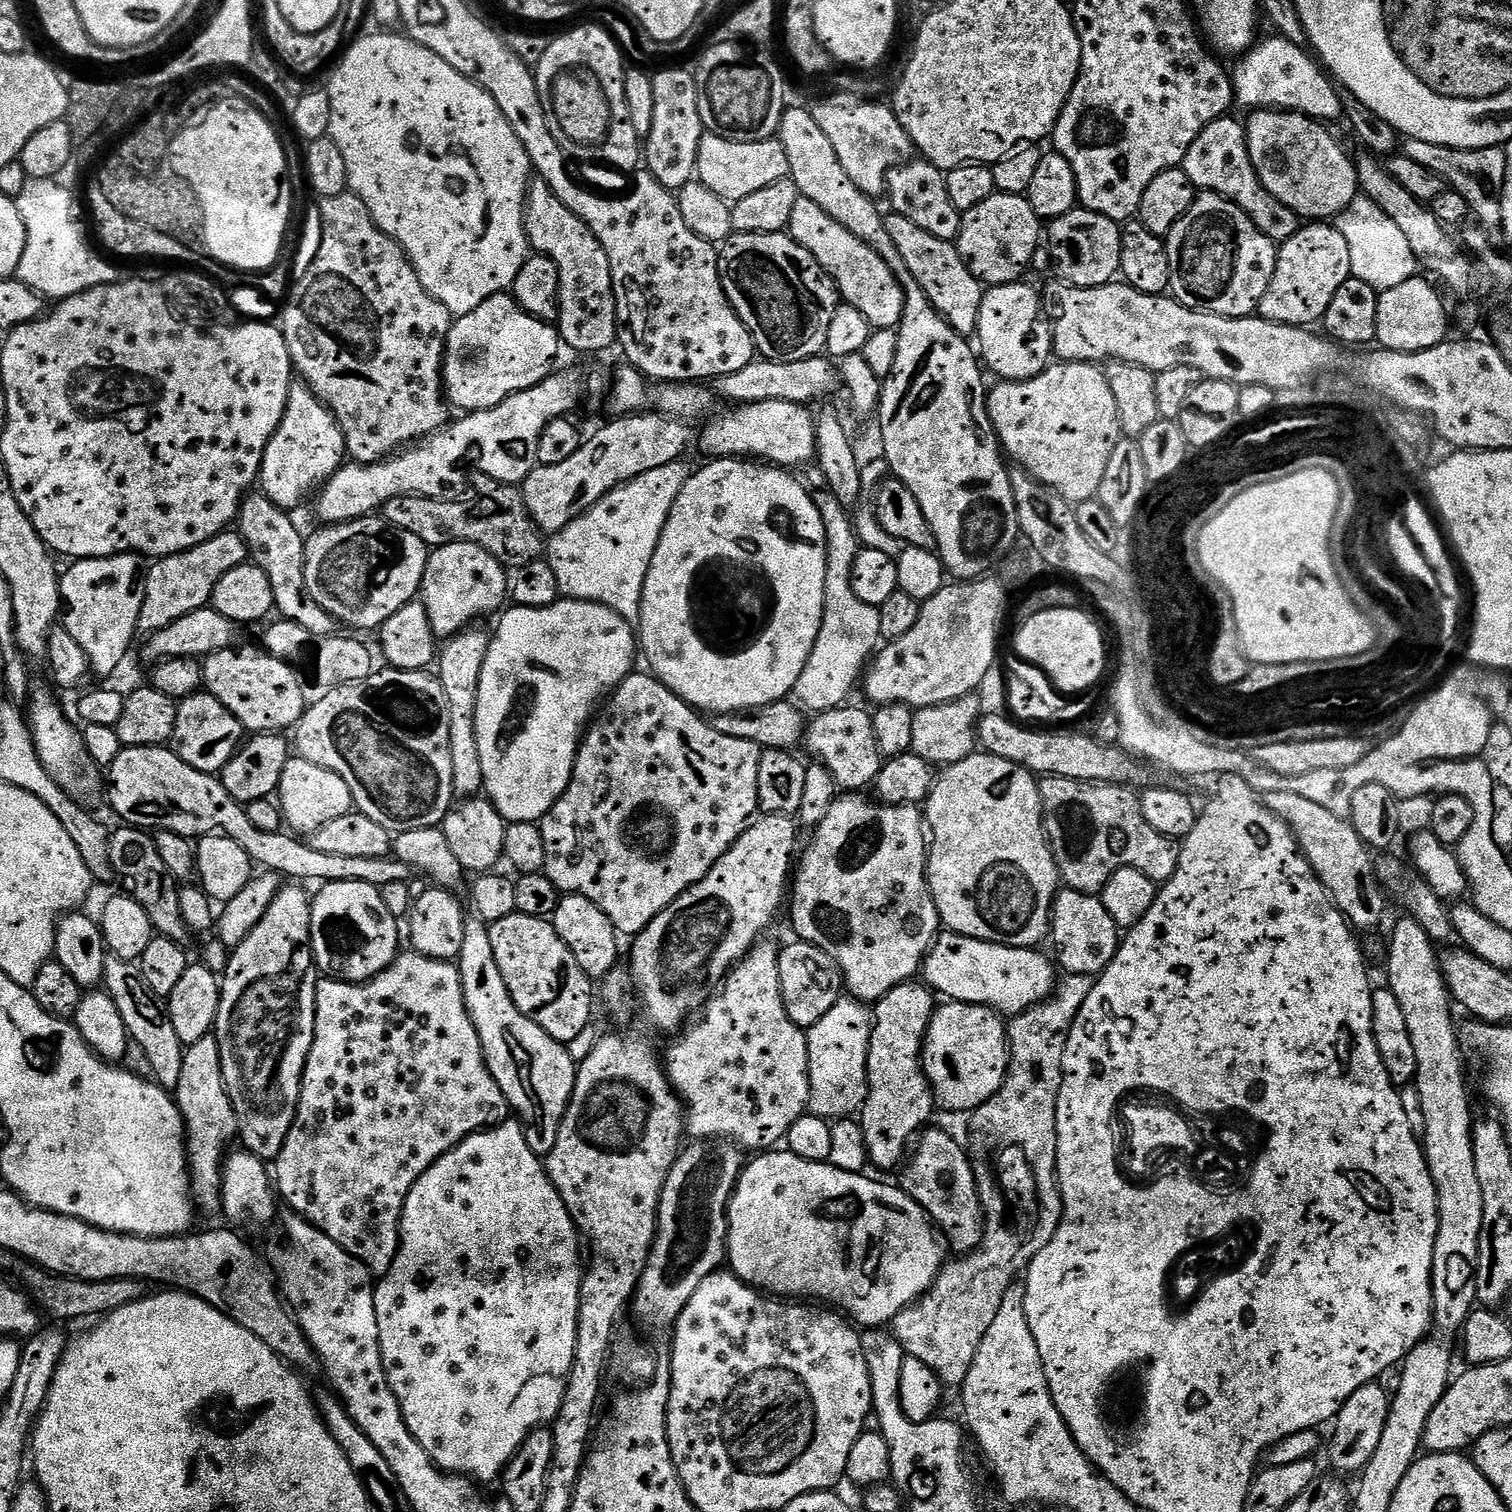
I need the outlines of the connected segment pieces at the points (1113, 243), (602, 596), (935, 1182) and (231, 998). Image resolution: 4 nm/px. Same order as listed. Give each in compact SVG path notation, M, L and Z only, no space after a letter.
M1077 206L1051 221L1046 228L1046 247L1052 253L1055 271L1060 271L1059 279L1073 288L1097 288L1113 283L1120 270L1121 231L1117 221L1083 206Z
M684 462L658 466L658 470L646 470L646 474L607 492L593 508L574 518L574 522L567 524L560 532L551 533L546 544L546 559L554 570L554 578L558 578L561 597L601 604L614 610L624 620L639 621L642 590L646 582L646 570L650 570L650 558L654 558L654 550L658 546L658 538L662 538L674 498L678 498L689 475L690 468Z
M931 1128L915 1141L914 1151L911 1153L912 1161L910 1156L903 1165L905 1168L900 1180L898 1179L899 1187L903 1188L907 1196L914 1198L918 1206L922 1206L924 1213L938 1229L939 1235L946 1241L947 1247L956 1251L953 1253L974 1252L984 1238L986 1224L973 1161L968 1161L969 1153L966 1148L964 1153L963 1146L950 1133L943 1132L940 1128Z
M300 886L281 887L277 896L270 902L269 909L261 921L246 935L244 941L238 945L228 957L228 964L222 973L220 985L220 1005L216 1015L216 1027L214 1035L218 1042L218 1050L222 1058L222 1078L226 1082L226 1090L230 1094L230 1102L234 1106L236 1115L236 1131L238 1140L243 1147L254 1153L254 1155L265 1162L275 1161L288 1137L290 1126L296 1117L296 1107L300 1101L300 1084L304 1081L304 1067L310 1054L310 1046L316 1037L316 985L318 983L318 972L314 967L312 959L312 943L310 942L310 914L312 913L312 902L309 893L304 893Z

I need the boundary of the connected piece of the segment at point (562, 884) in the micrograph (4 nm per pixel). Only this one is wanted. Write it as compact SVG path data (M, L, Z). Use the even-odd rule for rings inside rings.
M633 671L611 693L610 699L603 705L604 713L603 708L599 713L600 721L598 716L580 741L580 750L576 753L576 764L572 767L568 789L538 822L542 846L546 846L544 875L550 878L550 882L554 882L554 886L559 888L561 893L581 896L594 902L594 906L598 906L598 910L602 910L602 914L610 918L617 933L621 937L628 936L627 938L634 938L654 917L662 914L662 910L666 910L670 902L674 902L690 886L702 882L702 878L706 878L706 874L716 865L718 858L722 858L722 854L731 850L734 842L738 842L738 838L742 838L742 834L746 834L746 830L750 830L750 826L755 824L761 815L758 802L758 766L762 750L754 742L722 734L713 728L697 709L675 696L661 680L657 680L647 671L644 672Z

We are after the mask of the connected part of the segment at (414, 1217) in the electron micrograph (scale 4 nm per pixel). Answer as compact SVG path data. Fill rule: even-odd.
M509 1118L509 1119L507 1119L507 1120L505 1120L505 1121L504 1121L504 1123L503 1123L503 1124L501 1124L501 1125L500 1125L500 1127L498 1127L498 1128L490 1128L490 1129L487 1129L487 1130L485 1130L485 1131L482 1131L482 1132L476 1132L476 1133L475 1133L475 1134L473 1134L473 1135L472 1135L472 1136L468 1136L468 1137L467 1137L467 1138L465 1138L465 1139L464 1139L464 1140L463 1140L463 1141L462 1141L462 1142L461 1142L461 1144L460 1144L460 1145L458 1145L458 1147L456 1147L456 1148L451 1148L451 1149L450 1149L450 1151L449 1151L449 1152L447 1152L447 1154L446 1154L446 1155L445 1155L445 1156L443 1156L443 1157L442 1157L442 1158L438 1158L438 1162L434 1162L434 1166L430 1166L430 1170L426 1170L426 1171L425 1171L425 1172L423 1172L423 1174L422 1174L422 1175L421 1175L421 1176L420 1176L420 1177L419 1177L419 1178L418 1178L418 1182L414 1182L414 1186L413 1186L413 1187L412 1187L412 1189L411 1189L411 1190L410 1190L410 1194L409 1194L409 1195L408 1195L408 1197L407 1197L407 1198L406 1198L406 1202L405 1202L405 1203L404 1203L404 1209L403 1209L403 1210L402 1210L402 1214L401 1214L401 1215L400 1215L400 1249L398 1249L398 1250L397 1250L397 1252L396 1252L396 1257L395 1257L395 1258L394 1258L394 1262L393 1262L393 1263L392 1263L392 1265L391 1265L391 1266L390 1266L390 1270L389 1270L389 1271L388 1271L388 1272L387 1272L387 1274L385 1274L385 1276L381 1276L381 1277L379 1277L379 1280L378 1280L378 1283L377 1283L377 1284L376 1284L376 1285L375 1285L375 1288L374 1288L374 1310L375 1310L375 1311L376 1311L376 1317L377 1317L377 1318L378 1318L378 1334L379 1334L379 1335L380 1335L380 1352L381 1352L381 1354L383 1354L383 1356L384 1356L384 1366L385 1366L385 1368L387 1368L387 1369L388 1369L388 1379L389 1379L389 1380L391 1380L391 1381L392 1381L392 1383L393 1383L393 1385L394 1385L394 1387L395 1387L395 1389L396 1389L396 1397L397 1397L397 1398L398 1398L398 1402L399 1402L399 1403L400 1403L400 1409L401 1409L401 1410L402 1410L402 1414L403 1414L403 1415L404 1415L404 1421L405 1421L405 1422L406 1422L406 1426L407 1426L407 1427L408 1427L408 1429L409 1429L409 1430L410 1430L410 1434L411 1434L411 1435L412 1435L412 1436L413 1436L413 1438L414 1438L414 1439L415 1439L415 1440L416 1440L416 1441L417 1441L417 1442L418 1442L418 1446L422 1446L422 1450L426 1450L426 1454L427 1454L427 1455L428 1455L428 1457L430 1457L430 1459L432 1459L432 1461L434 1461L434 1462L435 1462L435 1463L436 1463L436 1464L437 1464L437 1466L438 1466L438 1467L439 1467L439 1468L440 1468L440 1469L442 1469L442 1471L444 1471L444 1472L447 1472L447 1473L449 1473L449 1474L451 1474L451 1475L453 1475L453 1476L455 1476L455 1477L457 1477L457 1478L467 1478L467 1479L468 1479L468 1480L469 1480L469 1481L472 1481L472 1482L477 1482L477 1481L476 1481L476 1480L481 1480L481 1482L482 1482L482 1483L484 1483L484 1484L488 1484L488 1483L490 1483L490 1482L491 1482L491 1480L496 1480L496 1481L499 1481L499 1480L500 1480L500 1479L501 1479L501 1477L503 1477L503 1474L504 1474L504 1468L505 1468L505 1467L506 1467L506 1465L508 1465L508 1463L509 1463L509 1462L511 1462L511 1461L512 1461L512 1459L513 1459L513 1458L514 1458L514 1454L518 1454L518 1450L519 1450L519 1449L520 1449L520 1447L522 1447L522 1445L524 1445L524 1443L525 1443L525 1442L526 1442L526 1440L527 1440L527 1438L528 1438L528 1436L529 1436L529 1435L531 1435L531 1433L532 1433L532 1432L535 1432L535 1431L536 1431L536 1429L537 1429L537 1428L543 1428L543 1427L545 1427L545 1426L548 1426L548 1425L551 1425L551 1423L552 1423L552 1421L553 1421L553 1420L555 1420L555 1418L556 1418L556 1415L557 1415L557 1414L558 1414L558 1410L559 1410L559 1409L560 1409L560 1407L561 1407L561 1406L562 1406L562 1398L563 1398L563 1397L564 1397L564 1395L565 1395L565 1394L566 1394L566 1386L567 1386L567 1385L568 1385L568 1379L569 1379L569 1378L570 1378L570 1370L571 1370L571 1369L572 1369L572 1367L573 1367L573 1366L574 1366L574 1350L575 1350L575 1349L576 1349L576 1347L577 1347L577 1346L578 1346L578 1310L579 1310L579 1309L580 1309L580 1286L581 1286L581 1284L582 1284L582 1282L583 1282L583 1281L584 1281L584 1273L585 1273L585 1271L586 1271L586 1268L585 1268L585 1265L584 1265L584 1264L583 1264L583 1263L582 1263L582 1256L581 1256L581 1260L580 1260L580 1248L581 1248L581 1252L582 1252L582 1237L581 1237L581 1234L580 1234L580 1230L579 1230L579 1228L577 1228L577 1227L576 1227L576 1223L575 1223L575 1222L574 1222L574 1221L573 1221L573 1220L572 1220L572 1215L571 1215L571 1214L570 1214L570 1210L569 1210L569 1209L568 1209L568 1207L567 1207L567 1206L566 1206L566 1202L562 1202L562 1198L561 1198L561 1197L560 1197L560 1195L559 1195L559 1194L558 1194L558 1190L557 1190L557 1189L556 1189L556 1187L555 1187L555 1186L554 1186L554 1185L552 1185L552 1183L551 1183L551 1182L550 1182L550 1178L549 1178L549 1177L548 1177L548 1170L547 1170L547 1167L546 1167L546 1164L545 1164L545 1161L544 1161L544 1160L543 1160L543 1159L541 1159L541 1157L539 1157L539 1156L536 1156L536 1155L535 1155L535 1154L534 1154L534 1150L530 1150L530 1146L529 1146L529 1145L528 1145L528 1143L527 1143L527 1142L526 1142L526 1136L525 1136L525 1134L524 1134L524 1125L523 1125L523 1124L521 1124L521 1123L519 1123L519 1122L517 1122L517 1121L516 1121L516 1120L515 1120L515 1119L512 1119L512 1118ZM487 1436L488 1436L488 1448L480 1448L480 1447L482 1447L482 1446L483 1446L483 1444L484 1444L484 1439L486 1439L486 1438L487 1438Z

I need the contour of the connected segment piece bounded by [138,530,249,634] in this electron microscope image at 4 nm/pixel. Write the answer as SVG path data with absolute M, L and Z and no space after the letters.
M225 530L190 550L157 559L153 563L156 565L147 569L146 598L138 618L139 631L144 634L157 632L186 614L205 607L220 579L248 559L246 542L236 530Z

